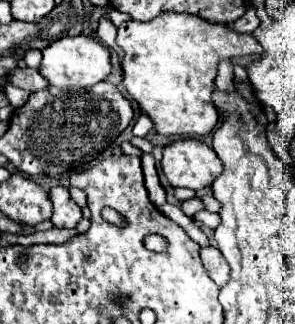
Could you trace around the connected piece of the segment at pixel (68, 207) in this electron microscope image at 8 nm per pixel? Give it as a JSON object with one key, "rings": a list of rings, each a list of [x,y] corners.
{"rings":[[[54,186],[50,189],[50,198],[54,204],[52,224],[56,228],[76,228],[76,224],[82,220],[82,210],[72,202],[68,188]]]}

